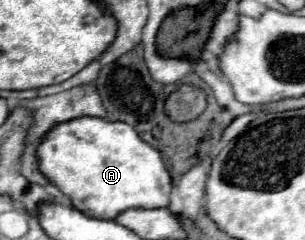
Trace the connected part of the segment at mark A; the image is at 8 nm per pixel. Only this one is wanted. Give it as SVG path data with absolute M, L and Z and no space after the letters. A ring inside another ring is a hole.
M78 117L76 121L64 121L64 125L54 125L52 133L40 141L36 149L40 173L56 185L76 209L88 217L114 219L120 211L126 209L158 209L168 207L172 181L166 171L162 157L156 149L144 143L132 125L122 121L106 121L102 117Z

